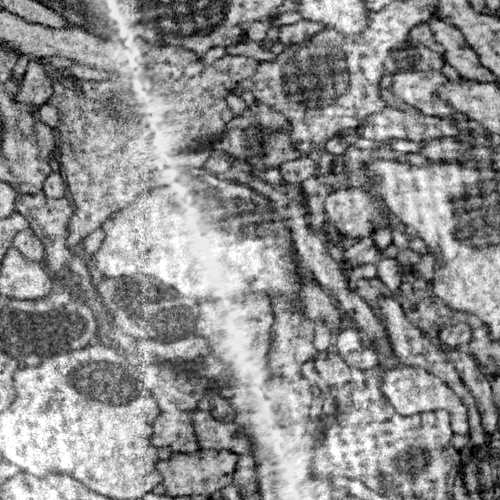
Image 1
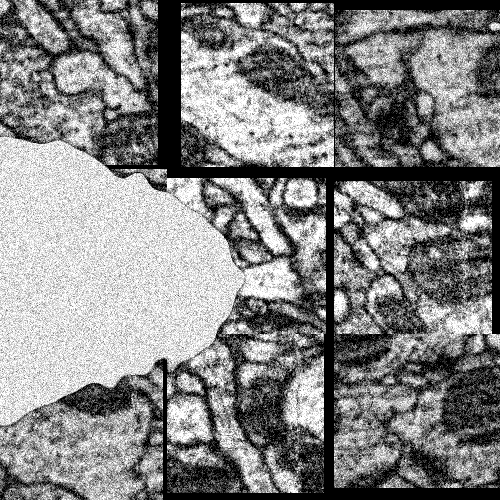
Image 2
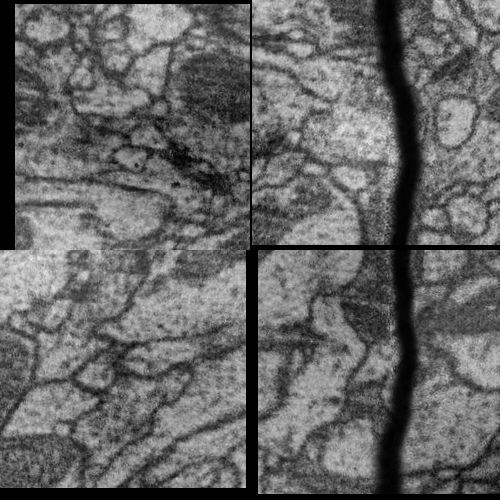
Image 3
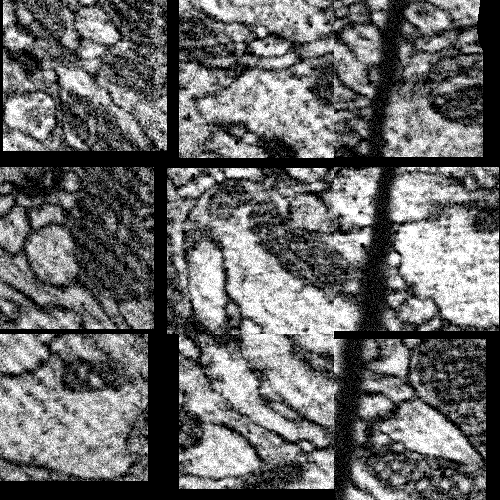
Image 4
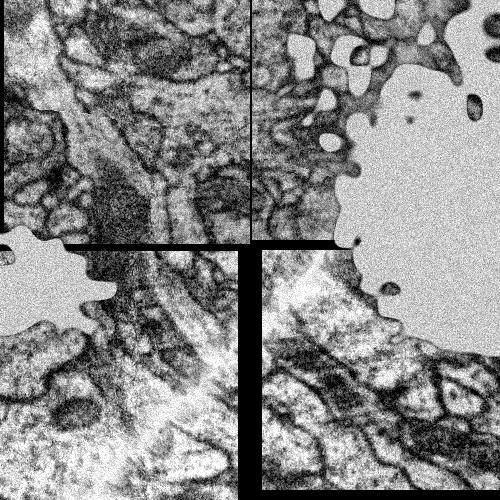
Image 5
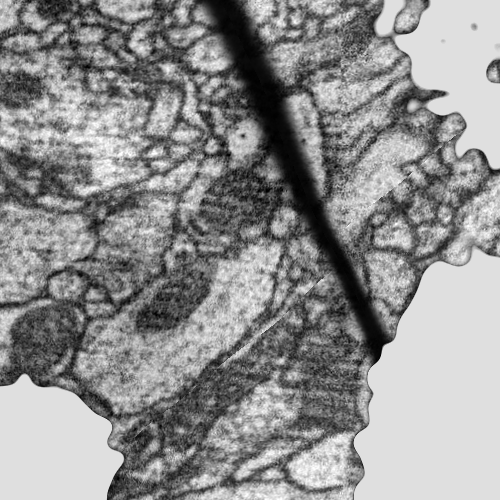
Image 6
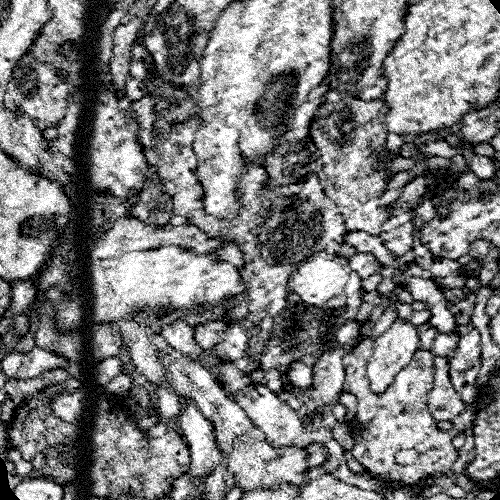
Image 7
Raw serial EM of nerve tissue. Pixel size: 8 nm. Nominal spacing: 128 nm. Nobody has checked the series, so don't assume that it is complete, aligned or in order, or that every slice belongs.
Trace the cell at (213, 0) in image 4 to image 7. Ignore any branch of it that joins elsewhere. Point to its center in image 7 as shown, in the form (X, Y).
(397, 419)

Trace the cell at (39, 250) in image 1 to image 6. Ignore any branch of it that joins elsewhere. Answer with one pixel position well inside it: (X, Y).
(395, 235)

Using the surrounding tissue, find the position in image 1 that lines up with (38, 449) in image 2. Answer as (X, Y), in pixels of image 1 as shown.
(46, 444)

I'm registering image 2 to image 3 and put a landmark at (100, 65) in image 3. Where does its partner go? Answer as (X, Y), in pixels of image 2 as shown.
(246, 239)

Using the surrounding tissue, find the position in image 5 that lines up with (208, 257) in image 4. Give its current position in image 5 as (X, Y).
(187, 268)

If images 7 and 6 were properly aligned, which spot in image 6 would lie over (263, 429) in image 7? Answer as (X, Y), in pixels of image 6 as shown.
(312, 93)

